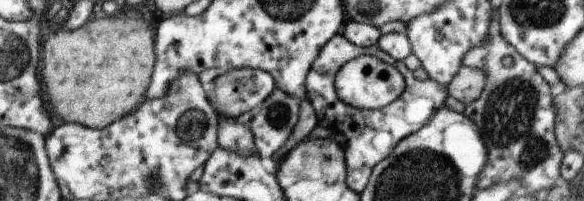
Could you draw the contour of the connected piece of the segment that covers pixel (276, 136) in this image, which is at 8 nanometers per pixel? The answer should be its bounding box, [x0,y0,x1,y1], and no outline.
[249,86,297,162]

